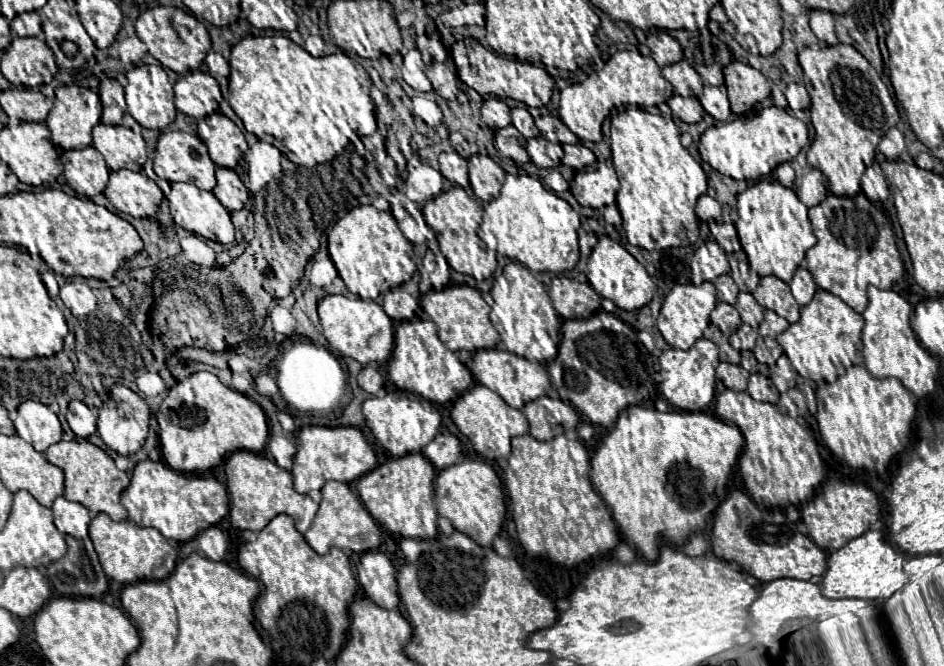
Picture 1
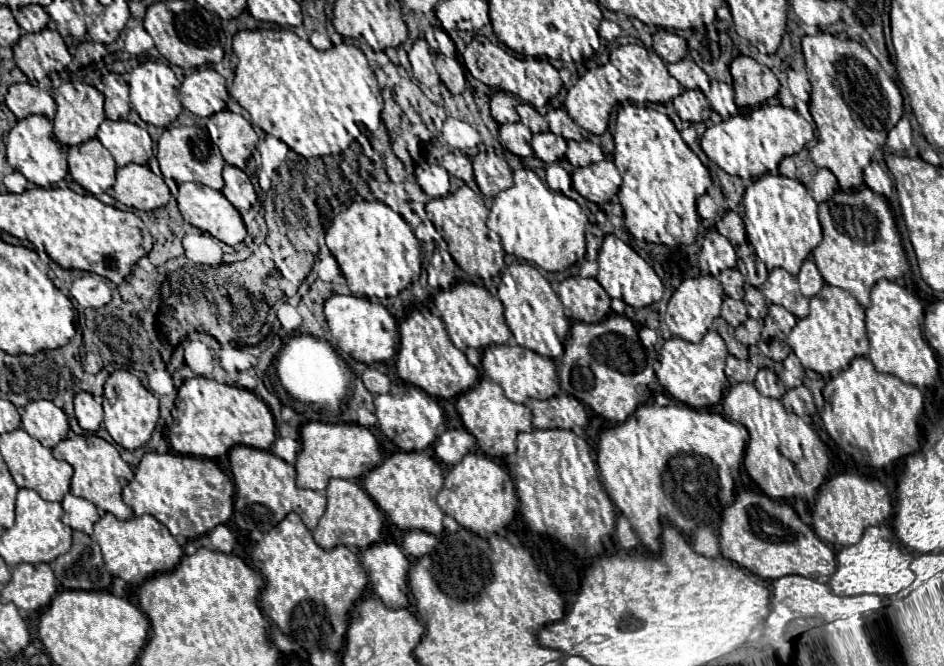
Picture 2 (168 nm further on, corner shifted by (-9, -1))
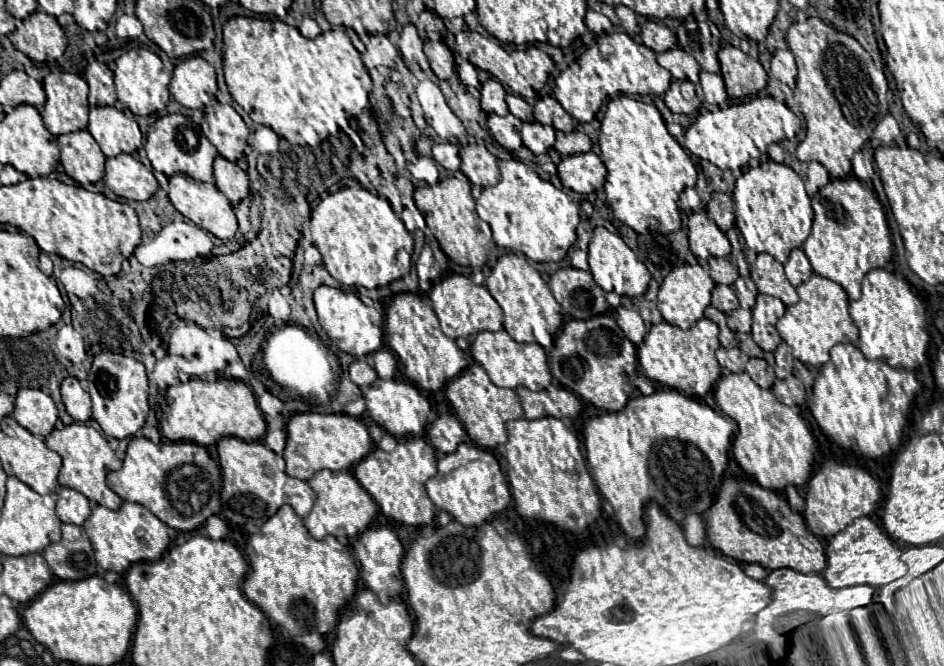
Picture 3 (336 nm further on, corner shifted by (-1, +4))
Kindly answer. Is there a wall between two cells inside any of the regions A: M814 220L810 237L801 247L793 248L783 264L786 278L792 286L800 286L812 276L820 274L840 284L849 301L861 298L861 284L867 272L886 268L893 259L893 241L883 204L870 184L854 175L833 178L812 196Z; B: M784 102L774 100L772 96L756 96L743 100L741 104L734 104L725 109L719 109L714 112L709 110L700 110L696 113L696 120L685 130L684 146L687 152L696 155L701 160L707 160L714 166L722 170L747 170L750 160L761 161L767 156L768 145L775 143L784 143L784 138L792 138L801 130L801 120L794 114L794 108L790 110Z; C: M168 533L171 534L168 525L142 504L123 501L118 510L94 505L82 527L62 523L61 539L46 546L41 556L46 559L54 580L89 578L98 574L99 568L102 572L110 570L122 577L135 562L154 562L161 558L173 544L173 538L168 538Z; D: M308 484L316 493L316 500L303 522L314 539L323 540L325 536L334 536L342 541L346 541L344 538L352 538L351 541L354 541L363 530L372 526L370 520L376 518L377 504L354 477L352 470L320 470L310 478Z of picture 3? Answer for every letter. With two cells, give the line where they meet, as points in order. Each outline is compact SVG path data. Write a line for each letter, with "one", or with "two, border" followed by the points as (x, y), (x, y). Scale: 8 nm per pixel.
A: two, border (801, 246), (807, 259), (813, 272)
B: one
C: two, border (80, 527), (89, 539), (98, 568)
D: one

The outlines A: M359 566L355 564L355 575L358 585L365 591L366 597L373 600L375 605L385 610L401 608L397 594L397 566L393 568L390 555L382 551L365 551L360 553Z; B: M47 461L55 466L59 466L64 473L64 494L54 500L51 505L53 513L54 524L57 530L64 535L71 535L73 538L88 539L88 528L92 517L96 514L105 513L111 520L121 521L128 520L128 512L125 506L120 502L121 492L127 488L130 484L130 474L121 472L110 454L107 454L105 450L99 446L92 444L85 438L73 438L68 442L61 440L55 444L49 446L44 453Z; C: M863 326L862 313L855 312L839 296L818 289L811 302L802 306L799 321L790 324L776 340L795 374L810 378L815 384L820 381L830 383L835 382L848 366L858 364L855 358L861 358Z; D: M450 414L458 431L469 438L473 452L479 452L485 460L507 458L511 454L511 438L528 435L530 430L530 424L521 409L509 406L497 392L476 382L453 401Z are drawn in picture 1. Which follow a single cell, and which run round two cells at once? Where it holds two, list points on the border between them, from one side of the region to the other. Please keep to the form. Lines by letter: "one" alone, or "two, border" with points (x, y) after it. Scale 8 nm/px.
A: one
B: two, border (63, 496), (81, 503), (92, 516)
C: one
D: one

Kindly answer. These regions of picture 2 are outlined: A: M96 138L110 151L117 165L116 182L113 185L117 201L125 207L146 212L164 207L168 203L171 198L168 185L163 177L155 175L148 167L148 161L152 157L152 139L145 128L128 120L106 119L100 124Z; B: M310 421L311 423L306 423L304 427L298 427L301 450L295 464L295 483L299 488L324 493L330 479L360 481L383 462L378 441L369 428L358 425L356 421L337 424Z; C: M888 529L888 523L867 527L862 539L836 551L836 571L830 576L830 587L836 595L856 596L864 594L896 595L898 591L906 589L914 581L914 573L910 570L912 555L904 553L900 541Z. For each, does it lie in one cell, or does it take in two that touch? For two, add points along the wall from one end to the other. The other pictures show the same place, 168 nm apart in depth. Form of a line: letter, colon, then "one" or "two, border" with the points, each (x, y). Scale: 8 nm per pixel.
A: two, border (147, 164), (130, 162), (117, 168)
B: one
C: one

